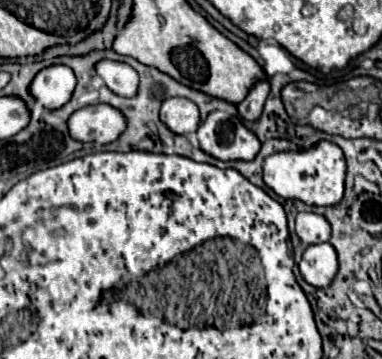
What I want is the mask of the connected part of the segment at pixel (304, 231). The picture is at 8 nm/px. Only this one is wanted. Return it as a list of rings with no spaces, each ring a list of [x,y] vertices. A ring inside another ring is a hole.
[[[300,212],[296,216],[296,234],[300,236],[302,244],[322,244],[330,238],[330,224],[324,216],[314,212]]]

